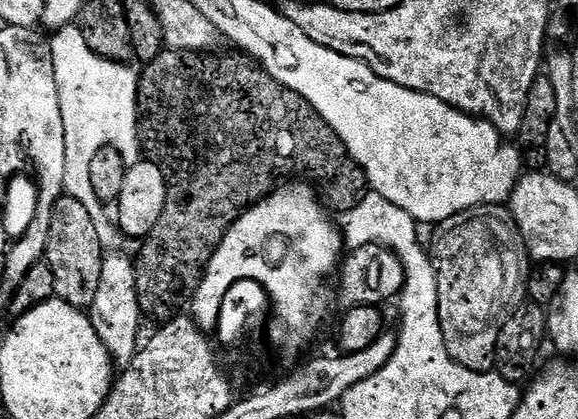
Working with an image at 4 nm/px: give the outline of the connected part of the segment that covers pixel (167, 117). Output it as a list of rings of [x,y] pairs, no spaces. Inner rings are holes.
[[[167,47],[163,49],[160,55],[156,55],[156,59],[145,62],[143,69],[146,70],[141,70],[138,78],[138,139],[141,152],[144,154],[145,160],[151,161],[156,167],[160,167],[166,184],[164,211],[160,211],[160,219],[156,219],[152,231],[146,234],[144,240],[139,244],[143,245],[139,247],[138,257],[136,256],[134,261],[136,295],[142,312],[147,318],[162,317],[161,319],[169,319],[175,316],[181,310],[178,308],[185,301],[187,304],[193,298],[195,291],[198,289],[198,284],[201,283],[202,277],[206,274],[206,268],[212,259],[212,255],[220,247],[227,231],[237,223],[238,218],[246,210],[251,209],[253,205],[257,205],[258,202],[265,199],[269,193],[273,193],[280,183],[287,179],[297,178],[294,177],[297,173],[303,173],[306,176],[303,178],[313,182],[324,194],[325,204],[331,210],[339,209],[339,214],[349,214],[350,210],[358,208],[359,203],[366,199],[368,182],[365,171],[358,166],[356,159],[352,159],[352,155],[344,147],[344,143],[336,135],[336,131],[332,131],[332,127],[328,127],[328,123],[324,123],[324,119],[314,110],[312,103],[308,103],[308,99],[304,99],[296,91],[292,91],[281,85],[276,79],[272,79],[272,75],[268,75],[253,57],[245,56],[238,51],[229,52],[224,54],[223,57],[214,57],[218,55],[211,55],[209,52],[193,53],[187,49]]]

